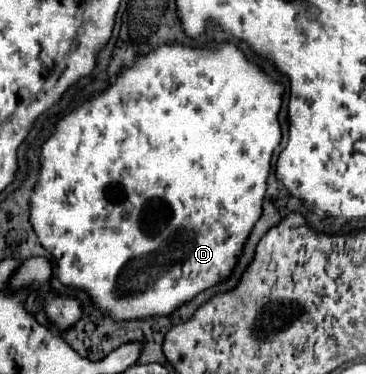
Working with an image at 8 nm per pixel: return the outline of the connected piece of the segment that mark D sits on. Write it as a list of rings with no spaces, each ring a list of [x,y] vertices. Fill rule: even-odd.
[[[171,42],[171,44],[159,44],[155,50],[147,54],[137,54],[131,66],[121,68],[115,84],[111,84],[109,88],[105,88],[95,96],[89,96],[83,104],[79,104],[63,118],[59,118],[55,122],[53,134],[39,148],[41,170],[29,202],[31,228],[37,234],[43,248],[49,250],[51,256],[55,258],[59,282],[85,292],[91,298],[93,306],[103,316],[109,316],[117,322],[171,316],[177,308],[191,302],[197,294],[225,282],[239,262],[239,254],[243,252],[243,242],[247,242],[247,234],[251,234],[255,222],[263,212],[261,206],[271,170],[271,156],[273,156],[271,150],[275,150],[281,142],[281,126],[279,126],[281,98],[283,98],[283,84],[265,74],[263,68],[257,66],[255,62],[249,62],[245,52],[237,44],[209,42],[205,46],[189,46]]]

